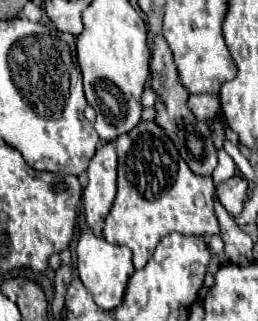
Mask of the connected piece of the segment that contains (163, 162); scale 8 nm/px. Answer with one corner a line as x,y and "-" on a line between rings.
141,122
131,132
119,136
115,140
117,154
119,154
119,178
117,178
117,198
113,202
111,212
105,218
103,236
111,244
123,244
131,248
133,252
133,266
141,270
151,254
155,252
155,246
163,236
169,232
181,230
181,234
197,234
197,236
211,236
219,232
219,222
213,210
213,190
215,184
209,176
197,176
189,170
185,160
175,150
173,142
165,136
165,132
155,122

